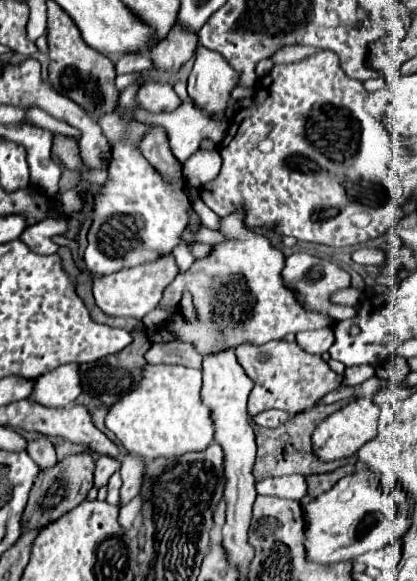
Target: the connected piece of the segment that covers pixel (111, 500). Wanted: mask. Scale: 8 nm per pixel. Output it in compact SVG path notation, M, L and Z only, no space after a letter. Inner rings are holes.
M115 471L115 473L111 475L111 479L109 479L107 484L107 503L111 505L117 503L117 499L119 499L119 485L121 485L121 477L119 477L119 473Z

